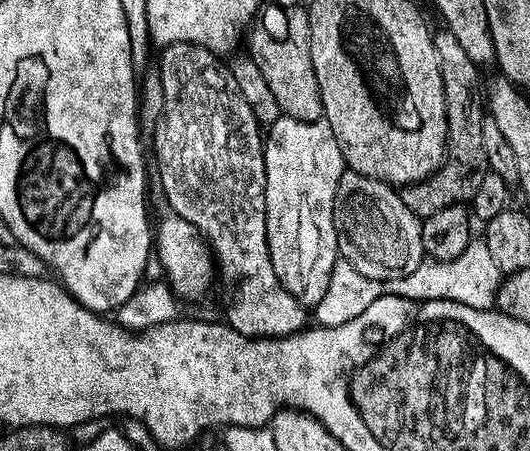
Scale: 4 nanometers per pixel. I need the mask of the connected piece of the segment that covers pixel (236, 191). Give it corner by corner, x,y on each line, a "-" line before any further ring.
177,42
165,47
161,54
156,73
164,86
166,114
165,121
158,126
152,157
158,161
158,182
170,205
167,207
197,228
213,251
216,274
223,282
226,325
249,338
282,338
285,334
296,334
307,325
308,310
279,284
272,268
266,239
266,165
260,124
256,116
252,116
252,108
248,108
248,100
244,100
234,75
225,65
221,66
218,63
221,61
205,46

